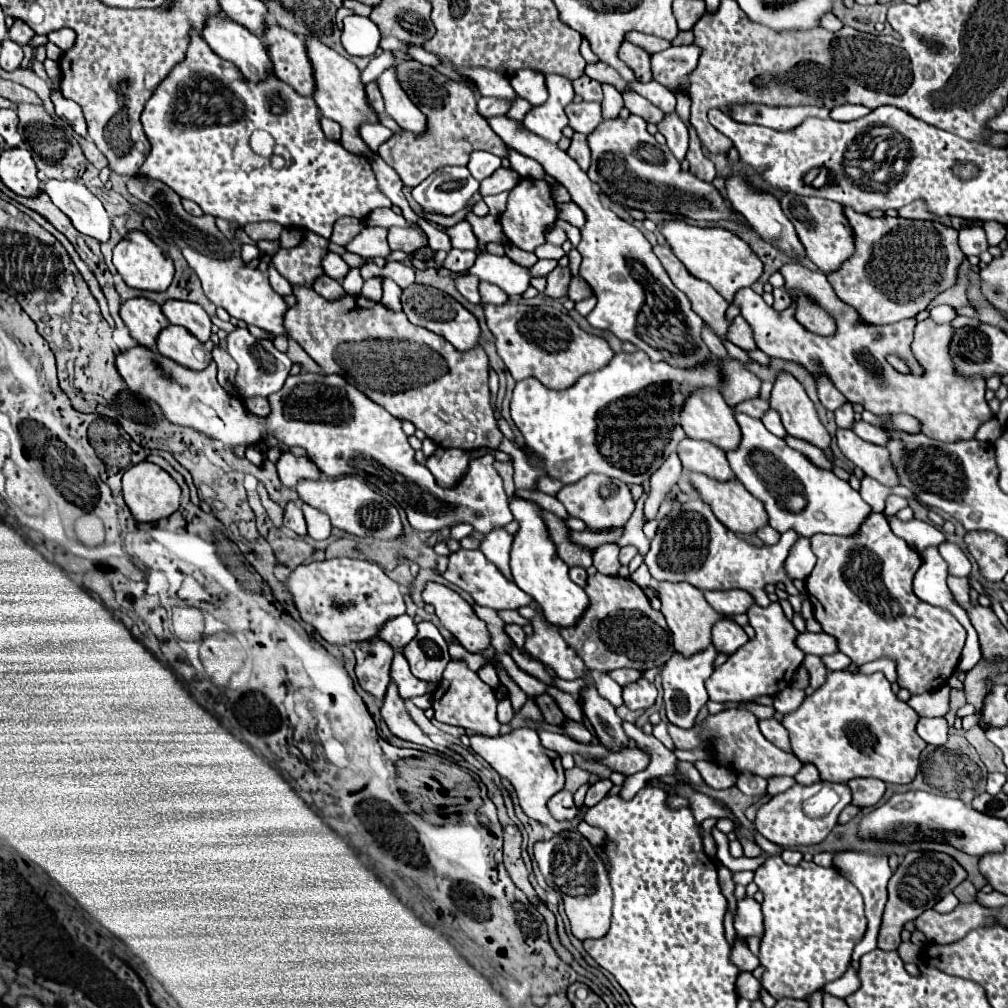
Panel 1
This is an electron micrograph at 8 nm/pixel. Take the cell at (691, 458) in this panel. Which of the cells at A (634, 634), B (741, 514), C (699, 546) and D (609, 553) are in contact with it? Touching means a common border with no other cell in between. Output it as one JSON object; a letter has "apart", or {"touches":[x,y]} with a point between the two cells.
{"A":"apart","B":{"touches":[710,477]},"C":"apart","D":"apart"}

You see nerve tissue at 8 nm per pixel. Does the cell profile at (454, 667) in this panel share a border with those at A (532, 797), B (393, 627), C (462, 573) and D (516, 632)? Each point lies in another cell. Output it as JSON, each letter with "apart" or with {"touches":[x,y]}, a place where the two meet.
{"A":{"touches":[484,734]},"B":"apart","C":"apart","D":"apart"}

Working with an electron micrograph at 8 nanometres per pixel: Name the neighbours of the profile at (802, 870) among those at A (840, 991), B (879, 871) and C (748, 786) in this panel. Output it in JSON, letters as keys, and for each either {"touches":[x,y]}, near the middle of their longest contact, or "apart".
{"A":{"touches":[836,979]},"B":{"touches":[863,907]},"C":"apart"}

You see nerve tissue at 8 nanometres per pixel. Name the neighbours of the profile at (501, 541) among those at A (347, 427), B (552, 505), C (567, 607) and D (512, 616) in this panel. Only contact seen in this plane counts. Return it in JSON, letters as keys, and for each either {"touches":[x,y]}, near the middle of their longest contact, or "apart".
{"A":{"touches":[492,530]},"B":"apart","C":{"touches":[509,558]},"D":"apart"}

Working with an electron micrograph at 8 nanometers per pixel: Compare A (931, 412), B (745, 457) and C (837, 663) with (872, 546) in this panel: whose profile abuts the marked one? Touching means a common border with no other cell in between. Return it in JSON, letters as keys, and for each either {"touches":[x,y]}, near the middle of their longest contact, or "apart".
{"A":"apart","B":{"touches":[839,534]},"C":{"touches":[846,655]}}

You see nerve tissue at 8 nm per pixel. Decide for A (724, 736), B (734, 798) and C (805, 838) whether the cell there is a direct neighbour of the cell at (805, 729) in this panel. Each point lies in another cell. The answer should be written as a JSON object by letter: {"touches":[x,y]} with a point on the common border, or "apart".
{"A":{"touches":[797,757]},"B":"apart","C":{"touches":[834,781]}}

